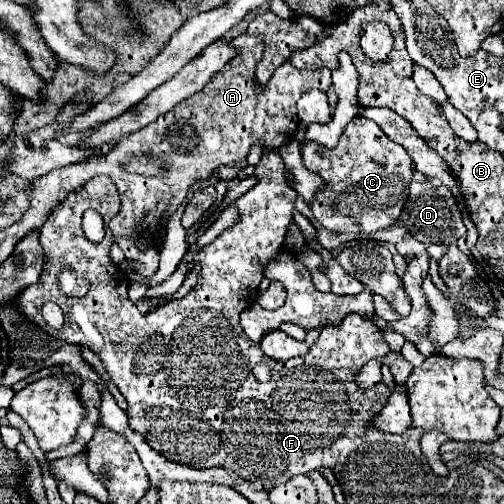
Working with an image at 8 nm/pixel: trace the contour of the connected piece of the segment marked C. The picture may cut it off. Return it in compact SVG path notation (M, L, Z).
M355 117L341 133L337 147L327 149L315 141L305 141L301 155L307 169L325 177L325 189L311 205L315 219L325 229L337 233L375 233L397 223L403 203L409 197L413 161L409 153L389 141L373 121Z

